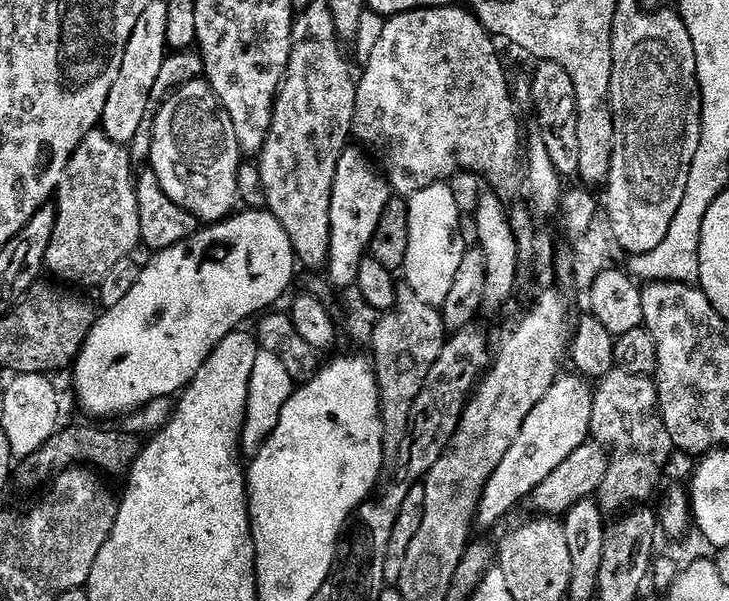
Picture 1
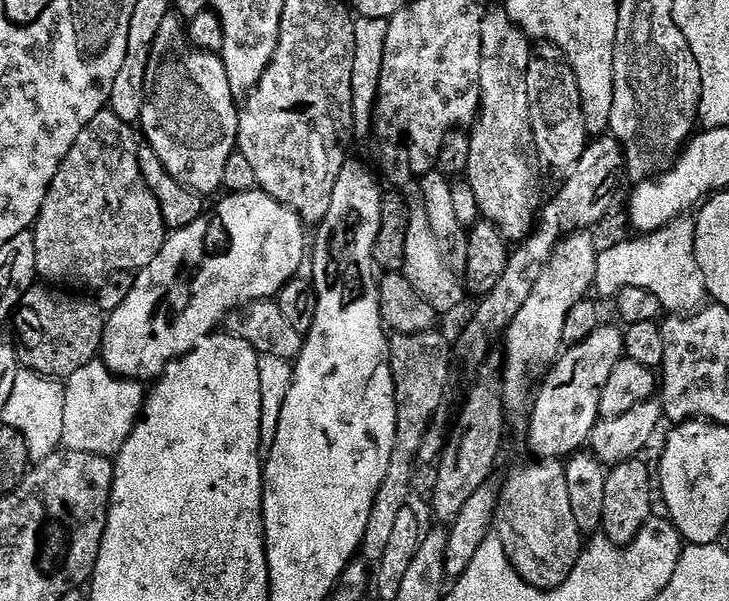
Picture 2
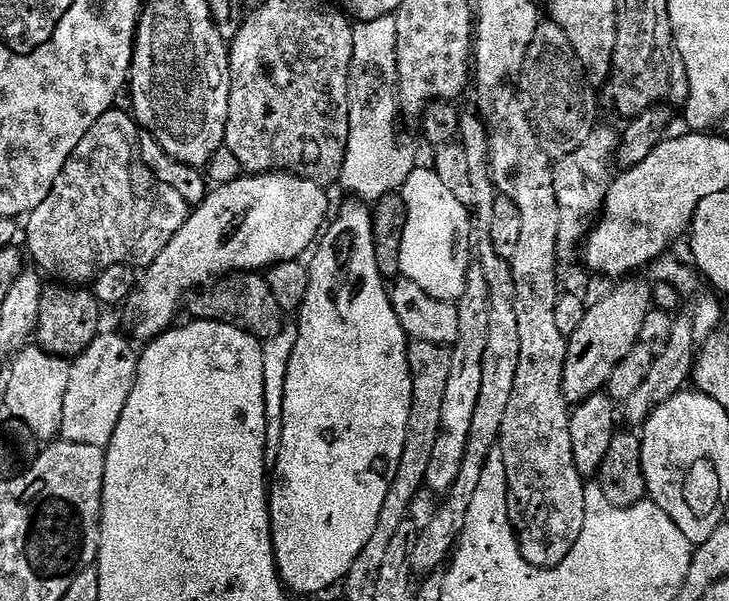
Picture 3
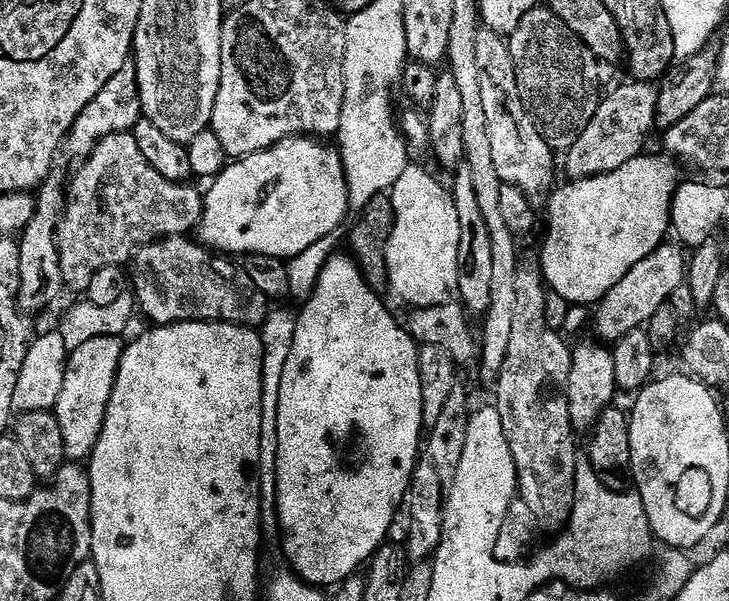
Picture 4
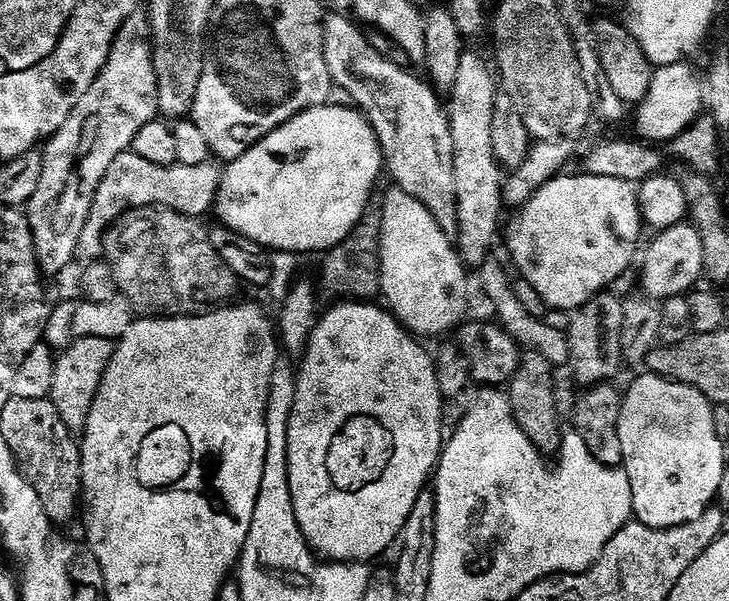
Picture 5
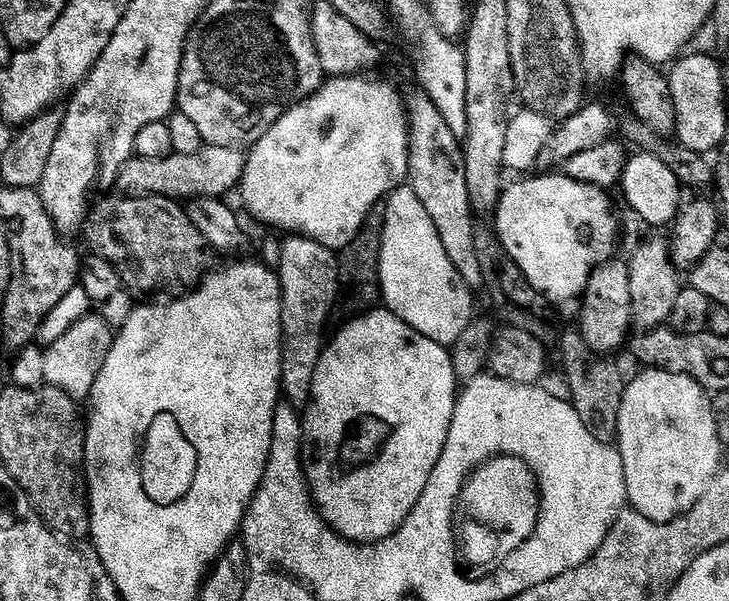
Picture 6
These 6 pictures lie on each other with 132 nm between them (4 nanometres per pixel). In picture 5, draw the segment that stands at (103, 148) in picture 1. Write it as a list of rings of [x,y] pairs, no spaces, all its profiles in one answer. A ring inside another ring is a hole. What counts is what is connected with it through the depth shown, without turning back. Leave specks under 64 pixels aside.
[[[126,151],[118,154],[110,168],[96,187],[90,206],[88,221],[80,234],[79,251],[85,252],[88,258],[101,255],[104,233],[108,225],[117,220],[130,208],[169,208],[181,212],[183,216],[203,217],[203,212],[211,213],[216,203],[216,195],[220,189],[221,169],[212,162],[200,165],[184,165],[180,163],[170,166],[154,166],[154,162],[146,162],[146,158],[138,158],[138,154]]]

